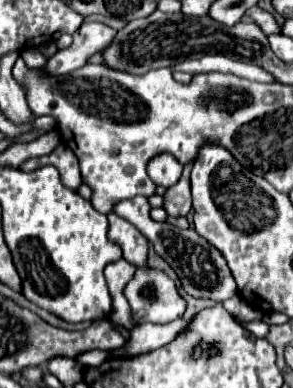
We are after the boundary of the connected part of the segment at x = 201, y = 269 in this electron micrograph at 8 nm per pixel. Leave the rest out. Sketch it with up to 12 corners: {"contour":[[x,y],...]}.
{"contour":[[146,197],[112,209],[176,271],[192,297],[226,301],[236,281],[194,229],[150,217]]}

